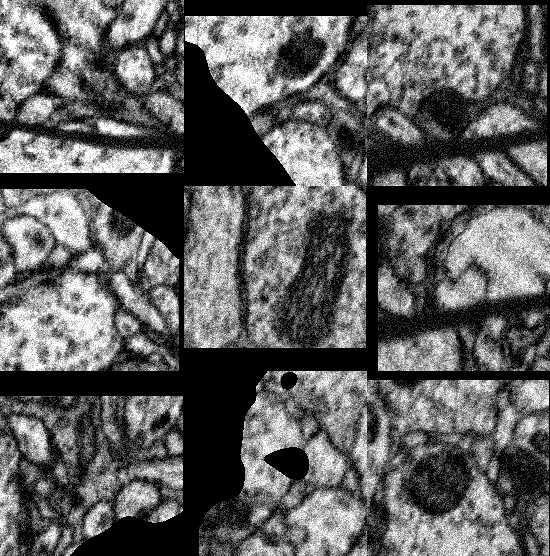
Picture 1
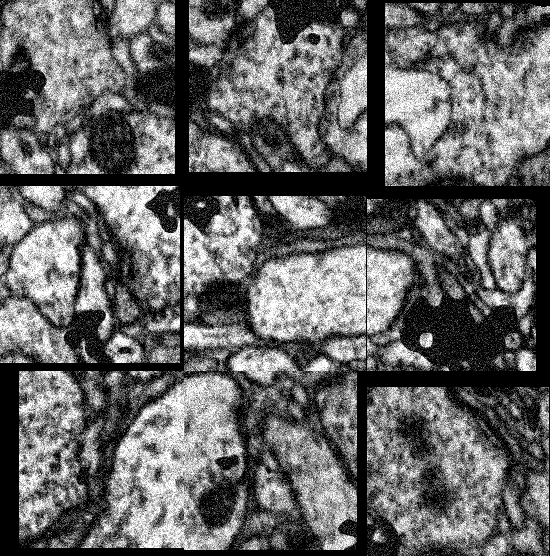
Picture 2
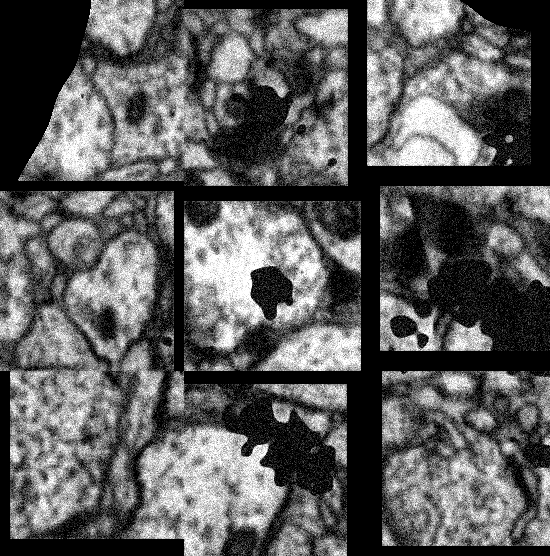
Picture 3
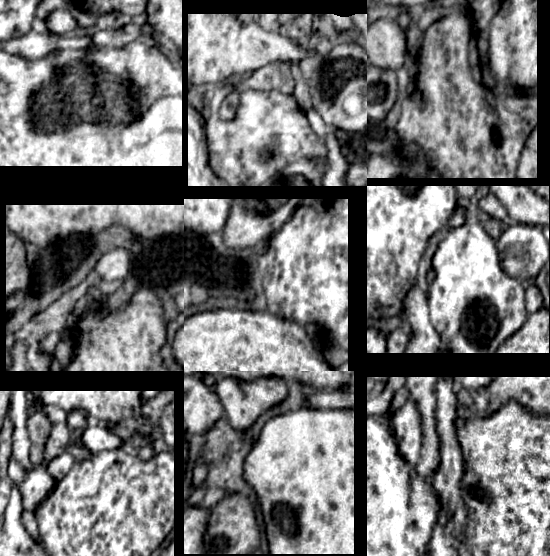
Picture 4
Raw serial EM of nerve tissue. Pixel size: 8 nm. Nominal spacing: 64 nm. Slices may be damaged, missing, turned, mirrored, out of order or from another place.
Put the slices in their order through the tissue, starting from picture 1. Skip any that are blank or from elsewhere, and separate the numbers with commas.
1, 2, 3, 4

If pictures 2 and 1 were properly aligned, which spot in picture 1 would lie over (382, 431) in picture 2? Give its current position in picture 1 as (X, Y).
(303, 222)

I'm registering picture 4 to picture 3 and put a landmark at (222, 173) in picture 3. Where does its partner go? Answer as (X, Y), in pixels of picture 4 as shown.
(372, 160)

